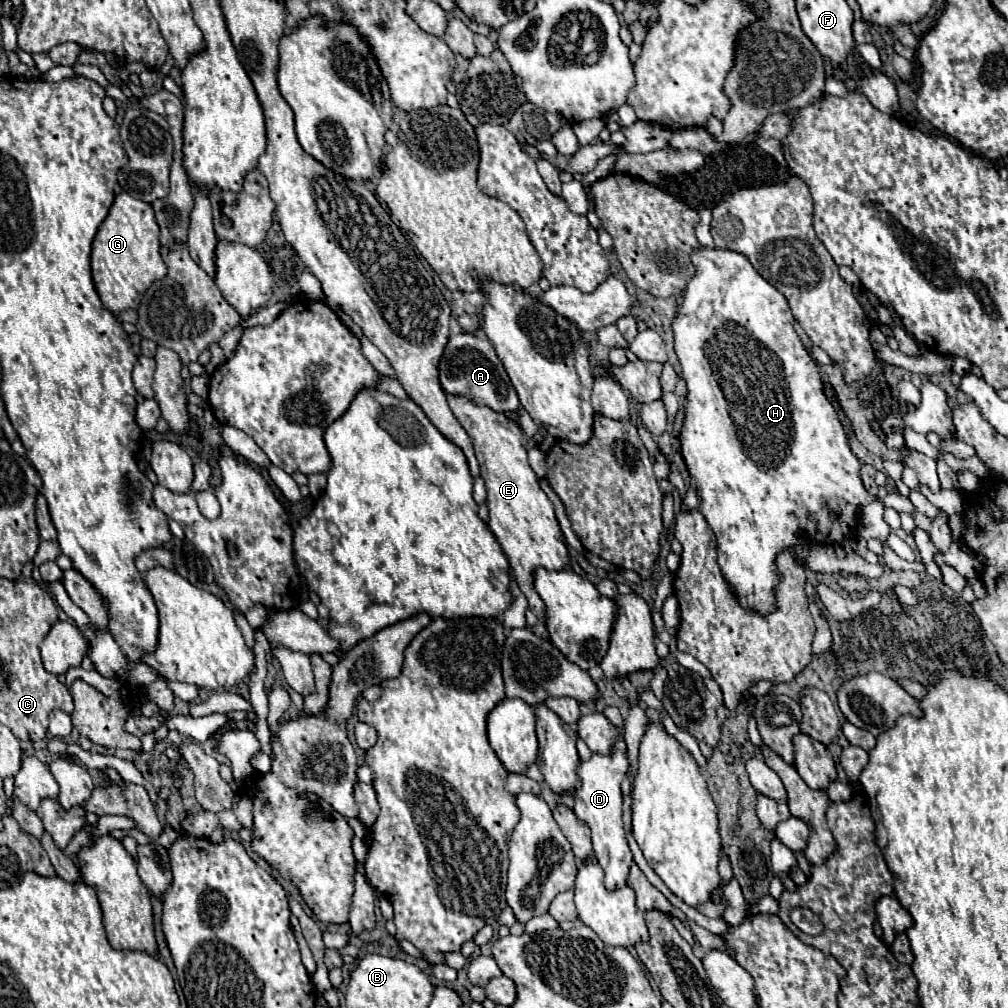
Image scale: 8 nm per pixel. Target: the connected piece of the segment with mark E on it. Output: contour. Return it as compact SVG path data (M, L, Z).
M449 394L447 402L455 418L469 434L477 462L481 466L481 478L485 480L485 488L487 488L487 500L485 500L489 508L487 526L495 534L505 556L509 558L519 588L529 600L529 608L543 622L545 610L539 594L533 590L533 570L539 566L547 570L563 570L567 568L569 554L553 512L553 504L539 488L537 476L527 462L527 448L523 446L525 434L521 426L515 420L511 420L507 414L495 412L489 406L477 406L467 396Z

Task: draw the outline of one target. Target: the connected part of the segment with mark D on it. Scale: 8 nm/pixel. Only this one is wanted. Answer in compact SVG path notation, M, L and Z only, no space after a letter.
M619 732L611 754L593 754L589 762L581 762L577 776L579 776L579 788L575 790L575 814L579 820L587 822L591 828L591 840L593 840L593 854L601 868L605 870L605 884L609 890L619 888L627 884L629 866L633 862L633 854L627 846L623 820L621 820L621 782L629 770L629 758L627 758L627 744L623 738L623 732Z

